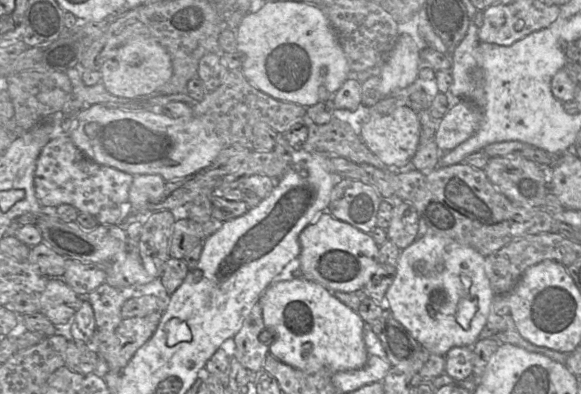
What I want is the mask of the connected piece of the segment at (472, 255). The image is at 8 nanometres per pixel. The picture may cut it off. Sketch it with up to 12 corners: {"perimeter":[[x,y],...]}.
{"perimeter":[[426,233],[385,303],[431,354],[472,347],[495,296],[485,260]]}

